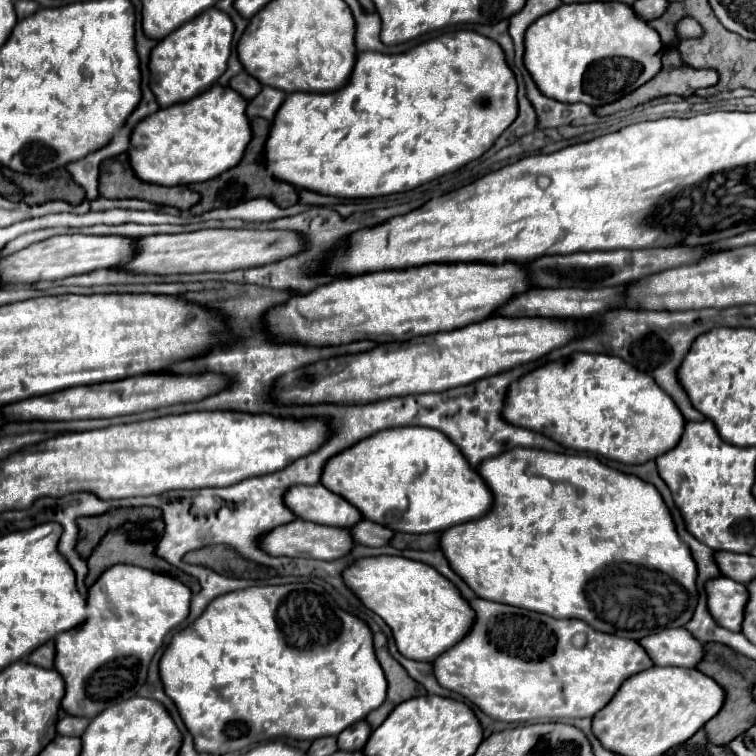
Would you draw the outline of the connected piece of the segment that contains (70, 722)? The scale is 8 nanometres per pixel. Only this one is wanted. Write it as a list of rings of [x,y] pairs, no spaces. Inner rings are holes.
[[[64,716],[62,720],[58,720],[58,734],[62,736],[82,736],[86,726],[88,726],[88,718],[78,718],[78,716]]]

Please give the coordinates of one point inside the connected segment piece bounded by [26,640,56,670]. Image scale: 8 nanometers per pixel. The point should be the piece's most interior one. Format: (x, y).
(44, 656)

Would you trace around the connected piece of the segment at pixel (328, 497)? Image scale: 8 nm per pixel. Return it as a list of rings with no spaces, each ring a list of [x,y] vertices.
[[[322,484],[318,486],[292,486],[290,492],[286,492],[286,506],[294,510],[294,514],[302,520],[328,520],[330,526],[336,528],[350,528],[354,524],[338,524],[338,520],[362,520],[360,512],[340,498],[338,494],[330,492]]]

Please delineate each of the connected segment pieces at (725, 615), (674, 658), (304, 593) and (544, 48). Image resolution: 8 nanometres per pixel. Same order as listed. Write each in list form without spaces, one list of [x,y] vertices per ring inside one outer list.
[[[718,576],[706,582],[706,594],[708,594],[708,610],[712,618],[718,622],[718,626],[738,632],[744,620],[746,586],[726,576]]]
[[[668,628],[640,640],[656,666],[694,668],[702,660],[702,644],[686,628]]]
[[[296,582],[296,584],[284,584],[284,586],[252,586],[252,588],[246,588],[246,590],[236,590],[236,592],[228,592],[226,596],[214,598],[214,602],[210,602],[210,606],[204,610],[204,614],[202,614],[196,622],[192,622],[190,626],[186,626],[184,630],[180,630],[180,632],[176,632],[176,634],[172,636],[170,644],[166,646],[166,650],[164,650],[162,658],[160,658],[160,680],[162,680],[162,684],[164,684],[166,696],[170,696],[170,698],[174,700],[174,704],[176,704],[176,708],[178,708],[178,712],[180,712],[180,716],[182,716],[182,720],[184,720],[188,732],[192,734],[192,738],[194,738],[194,748],[196,748],[196,750],[202,750],[202,752],[208,752],[208,754],[238,752],[238,750],[244,750],[244,748],[248,748],[248,746],[252,746],[252,744],[258,744],[258,742],[264,742],[264,740],[272,740],[272,738],[276,738],[276,736],[290,736],[290,738],[302,738],[302,740],[314,740],[314,738],[324,738],[324,736],[336,736],[336,734],[340,734],[346,726],[352,726],[354,722],[364,720],[364,718],[368,716],[368,712],[376,710],[376,708],[384,702],[384,698],[386,698],[386,678],[384,678],[384,672],[382,672],[382,668],[380,668],[380,664],[378,664],[378,660],[376,660],[376,654],[374,654],[370,628],[368,628],[362,620],[358,620],[356,616],[352,616],[352,614],[340,610],[330,598],[326,598],[324,594],[320,594],[320,592],[318,592],[318,584],[316,584],[316,590],[314,590],[312,586],[308,586],[308,584],[304,586],[304,584],[300,584],[300,582]]]
[[[586,2],[586,4],[562,4],[558,10],[538,18],[526,30],[524,36],[524,66],[532,74],[538,90],[545,96],[560,102],[584,102],[588,106],[610,104],[628,92],[640,88],[650,78],[654,78],[662,66],[662,42],[658,32],[654,32],[628,4],[620,2]]]

